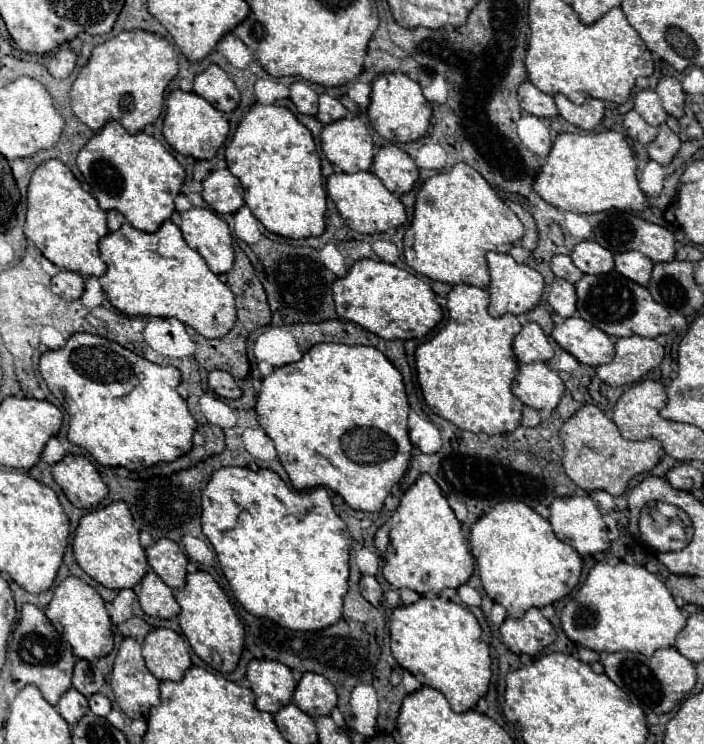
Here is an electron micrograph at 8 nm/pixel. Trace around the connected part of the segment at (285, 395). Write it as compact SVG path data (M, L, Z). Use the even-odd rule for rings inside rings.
M339 343L313 345L301 361L277 367L269 377L263 377L255 411L259 425L273 439L279 461L295 489L329 487L339 493L351 509L375 513L381 511L391 487L400 483L407 471L413 449L407 435L409 401L401 373L375 347L349 347ZM343 435L349 455L341 445Z

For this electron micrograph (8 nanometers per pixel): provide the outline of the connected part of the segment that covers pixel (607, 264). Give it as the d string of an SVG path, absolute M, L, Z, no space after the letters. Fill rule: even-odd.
M581 241L571 251L573 265L583 273L601 275L613 269L613 253L595 241Z

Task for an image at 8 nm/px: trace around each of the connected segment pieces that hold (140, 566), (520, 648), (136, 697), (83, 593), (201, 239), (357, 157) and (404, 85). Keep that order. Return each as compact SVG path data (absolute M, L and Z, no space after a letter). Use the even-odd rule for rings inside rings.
M115 501L103 509L85 513L79 519L73 539L73 553L79 567L109 589L135 587L147 573L145 549L139 543L139 531L133 527L133 517L123 501Z
M532 607L521 617L507 617L501 625L501 641L517 655L537 655L557 639L553 625L543 617L541 609Z
M123 639L115 657L115 665L113 665L113 673L111 673L111 687L115 693L115 701L121 707L121 711L129 717L129 719L147 719L151 707L159 705L159 679L153 677L143 661L141 655L141 645L135 639Z
M67 577L63 583L59 583L51 603L45 609L45 615L55 625L55 629L63 635L63 639L69 641L69 645L73 647L73 653L79 659L93 661L113 651L113 631L111 631L109 613L105 609L105 601L83 579Z
M201 207L181 213L181 231L191 249L195 249L213 273L227 273L233 267L233 237L225 219Z
M343 117L321 133L324 156L343 173L367 171L373 163L373 139L359 117Z
M383 73L373 81L371 91L371 103L367 107L367 115L371 121L371 127L393 143L409 143L423 137L429 129L433 107L423 97L421 87L417 81L407 77L405 73Z

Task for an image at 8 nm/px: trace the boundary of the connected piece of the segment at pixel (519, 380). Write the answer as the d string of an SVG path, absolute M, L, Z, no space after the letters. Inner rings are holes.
M547 363L521 365L513 381L513 393L521 399L521 403L537 411L555 409L563 391L565 385L561 377Z

